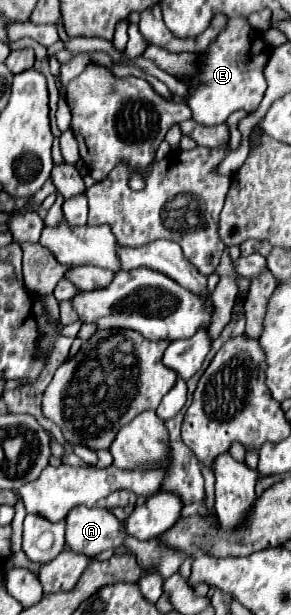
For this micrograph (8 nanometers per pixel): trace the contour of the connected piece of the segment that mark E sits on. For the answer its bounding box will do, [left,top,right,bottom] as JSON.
[181,16,269,126]

